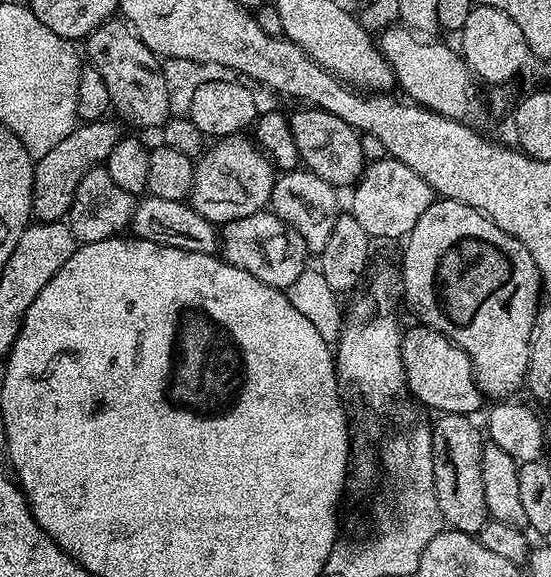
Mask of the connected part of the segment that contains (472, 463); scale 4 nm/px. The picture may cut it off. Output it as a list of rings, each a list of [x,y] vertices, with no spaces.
[[[450,412],[438,415],[437,421],[431,424],[433,434],[433,489],[435,498],[439,502],[439,510],[443,514],[446,525],[454,532],[476,534],[483,530],[483,526],[491,519],[487,510],[487,498],[483,494],[483,450],[486,441],[483,432],[477,428],[468,416],[451,414]]]

